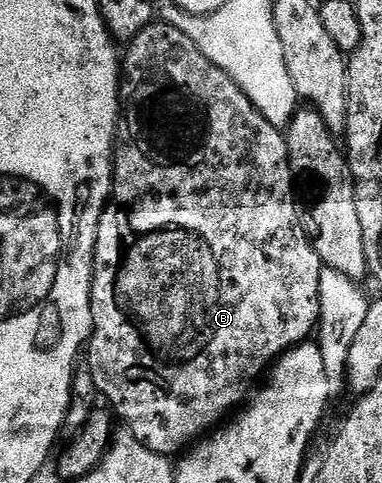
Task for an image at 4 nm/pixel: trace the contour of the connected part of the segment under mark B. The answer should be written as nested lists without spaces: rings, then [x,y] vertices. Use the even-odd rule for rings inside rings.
[[[151,23],[131,38],[130,46],[124,49],[120,61],[114,186],[110,188],[110,199],[100,215],[96,231],[92,279],[94,331],[88,342],[88,368],[101,400],[107,401],[114,408],[115,415],[126,424],[123,425],[125,432],[131,433],[153,453],[181,454],[191,443],[205,438],[211,430],[221,426],[251,396],[260,378],[274,362],[289,349],[303,344],[309,338],[306,336],[309,333],[311,336],[317,330],[320,275],[324,266],[314,249],[313,240],[309,236],[306,238],[306,229],[298,218],[298,205],[294,202],[296,173],[290,168],[283,130],[268,123],[266,116],[250,102],[248,95],[244,95],[244,91],[240,91],[235,81],[220,71],[216,63],[209,61],[200,47],[196,47],[196,43],[184,35],[184,31],[176,31],[176,27],[165,23]]]

